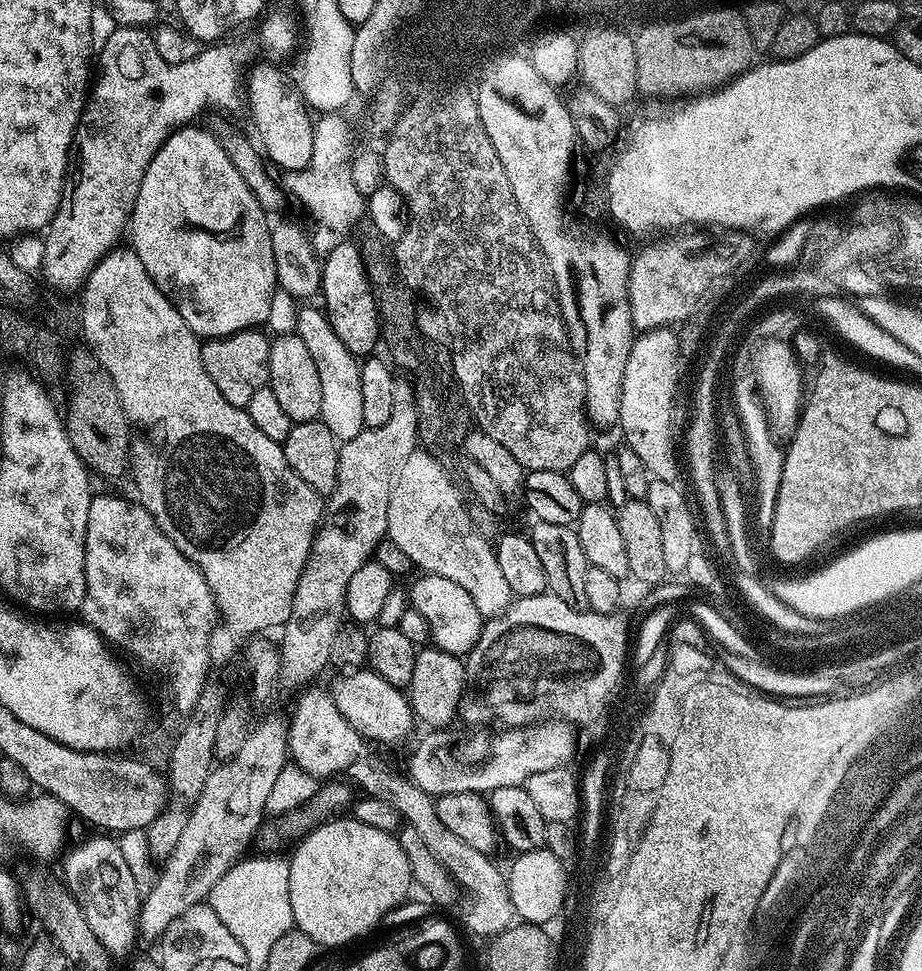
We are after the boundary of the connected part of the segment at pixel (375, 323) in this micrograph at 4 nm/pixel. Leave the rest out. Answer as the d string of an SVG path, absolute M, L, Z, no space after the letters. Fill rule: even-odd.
M353 241L340 242L331 248L327 256L325 254L321 268L320 296L324 298L322 306L334 332L355 357L371 355L375 344L377 346L380 340L380 322L359 250Z

